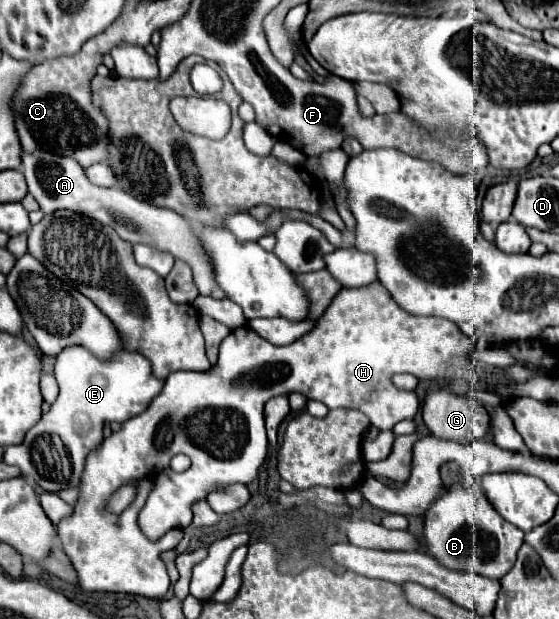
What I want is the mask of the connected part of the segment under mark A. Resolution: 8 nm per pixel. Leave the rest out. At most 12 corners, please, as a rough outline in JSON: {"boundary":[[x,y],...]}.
{"boundary":[[21,151],[45,215],[111,225],[133,245],[187,263],[199,293],[225,297],[209,253],[179,213],[91,185],[71,157]]}

